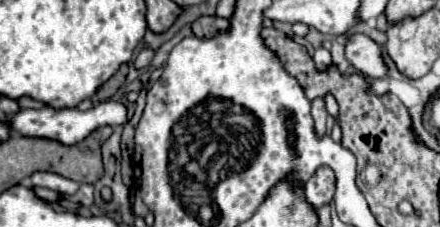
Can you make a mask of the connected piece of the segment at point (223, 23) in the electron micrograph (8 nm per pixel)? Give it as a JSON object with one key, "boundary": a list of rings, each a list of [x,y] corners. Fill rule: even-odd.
{"boundary":[[[200,16],[194,24],[192,24],[192,32],[198,38],[210,38],[222,30],[228,28],[228,20],[218,18],[218,16]]]}

